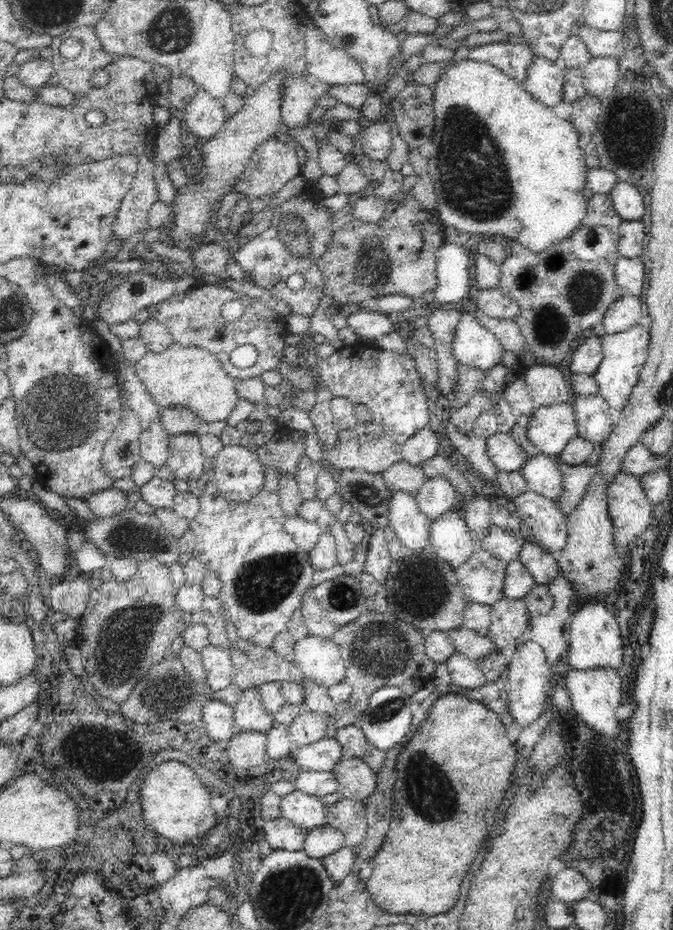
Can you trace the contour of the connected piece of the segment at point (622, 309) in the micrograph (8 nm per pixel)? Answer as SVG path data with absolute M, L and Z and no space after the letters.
M625 294L618 298L608 310L602 322L606 335L624 332L632 328L642 317L642 302L639 297Z

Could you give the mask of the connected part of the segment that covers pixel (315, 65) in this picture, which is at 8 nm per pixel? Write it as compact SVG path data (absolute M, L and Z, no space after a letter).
M309 18L305 37L307 71L328 86L365 84L364 70L344 49L327 39L312 18Z

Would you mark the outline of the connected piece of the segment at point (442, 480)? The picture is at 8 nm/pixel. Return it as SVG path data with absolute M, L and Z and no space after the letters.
M444 476L427 478L415 494L420 511L430 526L445 512L459 508L456 489Z

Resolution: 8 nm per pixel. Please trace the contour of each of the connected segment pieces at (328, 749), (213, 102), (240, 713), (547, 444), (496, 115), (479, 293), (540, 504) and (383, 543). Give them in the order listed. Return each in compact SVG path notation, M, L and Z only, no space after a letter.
M331 734L324 740L298 748L293 756L302 771L310 772L331 771L343 757L342 748Z
M199 89L192 102L180 112L185 132L208 142L226 122L223 98L214 98L209 92Z
M257 687L244 690L234 712L234 735L244 732L268 733L275 724L273 715L262 707Z
M571 400L540 407L529 414L527 437L540 452L558 458L568 441L577 436L575 422Z
M468 57L456 62L456 64L448 62L444 72L440 74L433 92L433 113L435 125L430 140L432 148L430 148L428 170L434 181L434 190L436 191L436 199L438 199L438 216L442 220L443 226L452 226L452 228L462 232L482 234L486 237L492 236L503 241L518 240L522 247L536 253L551 249L554 245L567 240L568 236L572 236L572 232L579 228L580 220L587 213L587 200L582 195L582 191L585 188L586 175L589 169L586 167L584 149L578 145L579 132L569 119L562 119L556 115L552 107L534 99L526 91L523 84L516 83L512 77L496 68L496 65L468 59Z
M475 287L472 294L475 310L488 315L494 319L516 320L520 314L520 306L506 297L498 287L480 289Z
M530 490L513 497L514 516L522 522L525 540L548 552L560 552L566 546L569 527L567 517L554 499Z
M382 529L371 530L365 556L365 570L376 577L378 582L384 586L392 561L385 532Z

